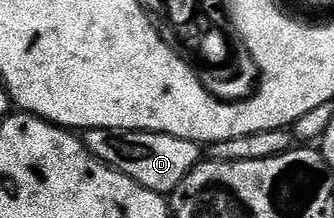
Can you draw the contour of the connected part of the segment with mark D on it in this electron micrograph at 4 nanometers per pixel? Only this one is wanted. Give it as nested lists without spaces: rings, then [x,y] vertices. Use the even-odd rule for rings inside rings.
[[[90,129],[85,132],[84,142],[97,159],[163,197],[177,191],[184,177],[188,177],[188,173],[192,173],[192,169],[204,159],[203,148],[191,139],[159,131],[116,131],[111,134],[109,131]]]

